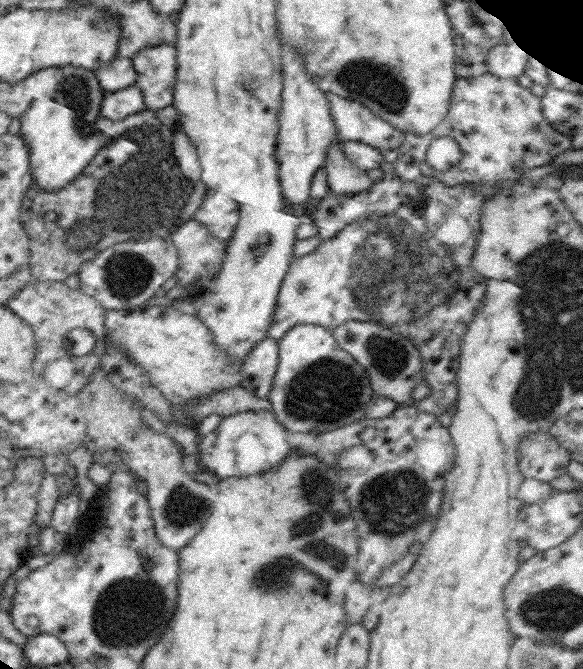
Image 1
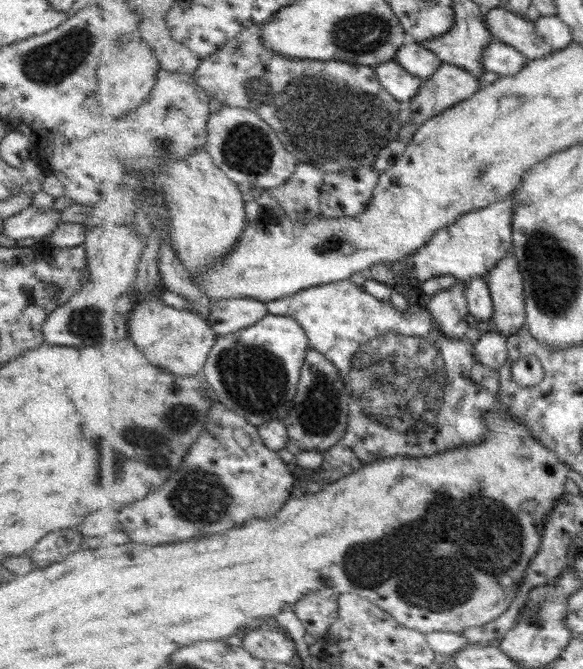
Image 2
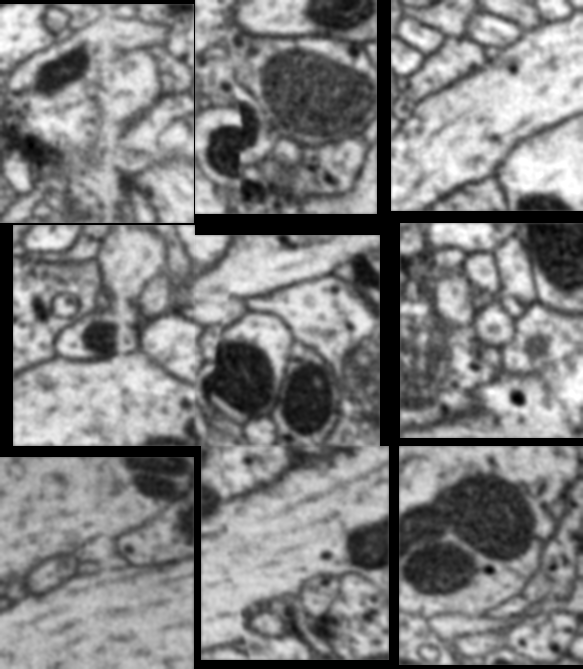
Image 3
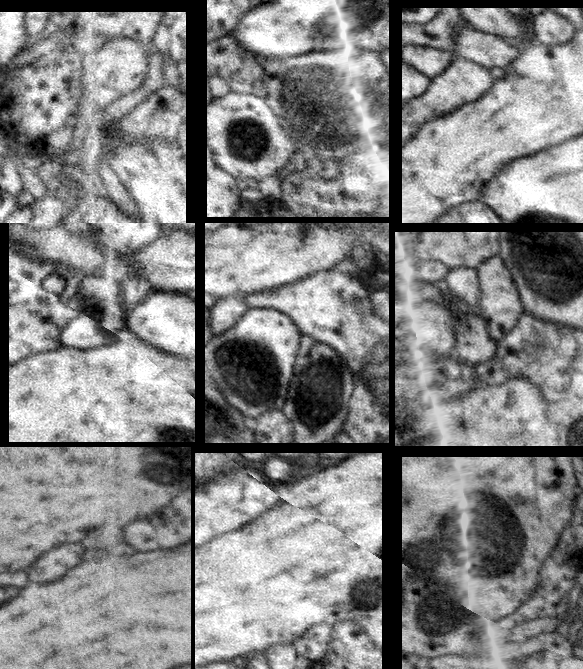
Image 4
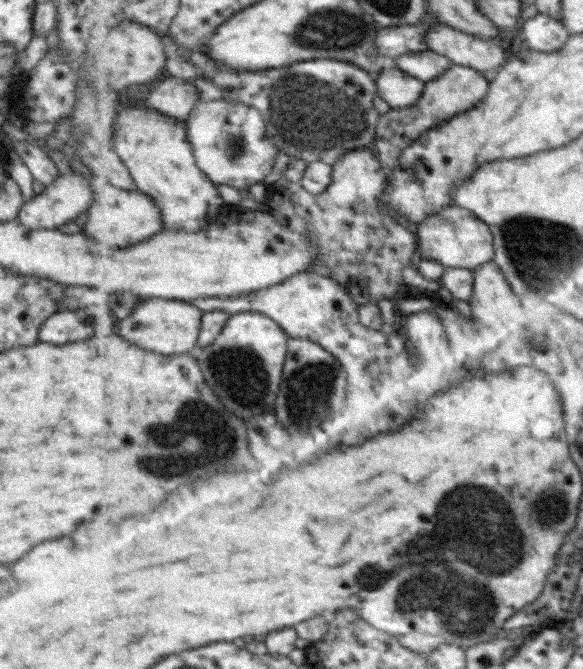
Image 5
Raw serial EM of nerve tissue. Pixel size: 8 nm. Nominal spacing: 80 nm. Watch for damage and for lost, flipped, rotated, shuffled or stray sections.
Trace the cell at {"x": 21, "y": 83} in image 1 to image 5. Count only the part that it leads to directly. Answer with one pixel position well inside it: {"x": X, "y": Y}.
{"x": 312, "y": 20}

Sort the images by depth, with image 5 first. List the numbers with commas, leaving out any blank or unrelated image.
5, 4, 3, 2, 1

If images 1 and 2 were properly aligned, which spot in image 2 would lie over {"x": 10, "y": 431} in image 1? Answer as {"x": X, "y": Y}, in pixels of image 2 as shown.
{"x": 55, "y": 138}

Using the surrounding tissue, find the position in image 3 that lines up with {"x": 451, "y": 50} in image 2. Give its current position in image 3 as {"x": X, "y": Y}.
{"x": 452, "y": 24}

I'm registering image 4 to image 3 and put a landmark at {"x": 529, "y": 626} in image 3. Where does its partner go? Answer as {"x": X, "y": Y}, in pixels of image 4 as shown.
{"x": 540, "y": 654}

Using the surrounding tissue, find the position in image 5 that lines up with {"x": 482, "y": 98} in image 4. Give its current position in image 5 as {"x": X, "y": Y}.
{"x": 474, "y": 104}

